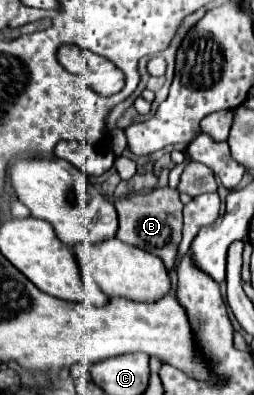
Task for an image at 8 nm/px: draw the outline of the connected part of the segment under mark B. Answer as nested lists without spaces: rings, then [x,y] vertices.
[[[157,188],[149,194],[115,200],[115,208],[119,214],[117,238],[125,244],[137,246],[145,252],[159,256],[165,262],[165,268],[173,270],[181,242],[181,230],[183,230],[183,214],[181,214],[183,204],[179,200],[179,192],[171,188]]]

